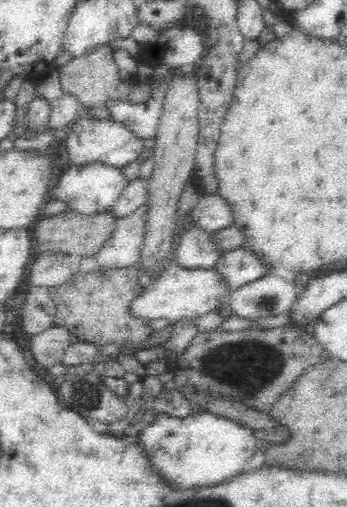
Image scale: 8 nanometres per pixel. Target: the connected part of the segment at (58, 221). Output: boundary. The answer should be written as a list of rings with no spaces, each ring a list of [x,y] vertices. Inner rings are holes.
[[[64,211],[57,216],[40,216],[29,228],[31,247],[34,255],[51,251],[69,255],[74,259],[96,257],[115,231],[115,227],[117,227],[117,220],[108,212],[91,215],[88,218],[79,217],[69,211]]]

